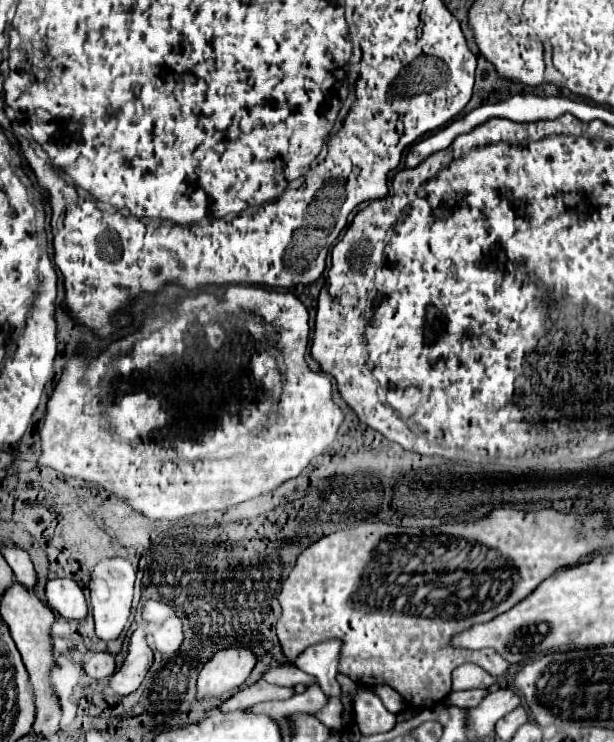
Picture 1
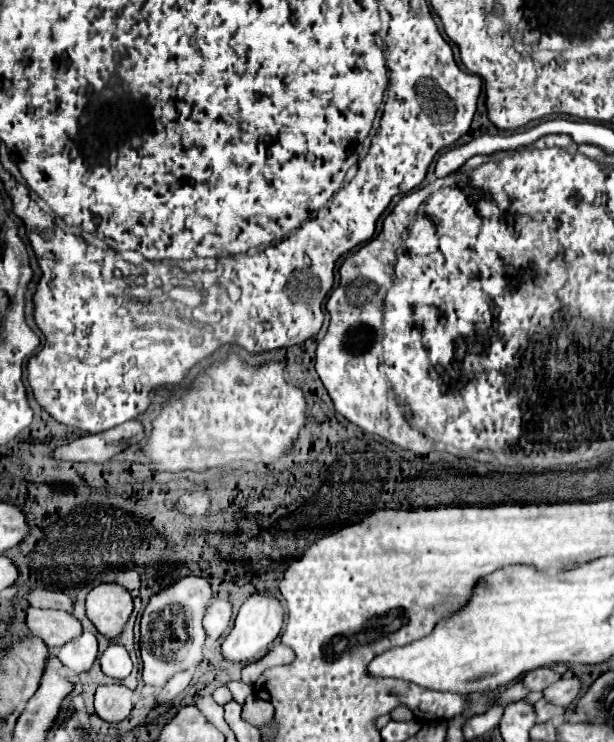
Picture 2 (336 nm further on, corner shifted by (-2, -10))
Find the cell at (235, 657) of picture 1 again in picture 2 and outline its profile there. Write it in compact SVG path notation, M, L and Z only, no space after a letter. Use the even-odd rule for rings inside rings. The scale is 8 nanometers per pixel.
M250 595L244 605L240 607L234 627L228 633L228 637L222 643L222 659L230 663L252 663L256 659L262 659L268 653L270 643L278 637L284 621L284 611L280 607L280 601L272 595Z

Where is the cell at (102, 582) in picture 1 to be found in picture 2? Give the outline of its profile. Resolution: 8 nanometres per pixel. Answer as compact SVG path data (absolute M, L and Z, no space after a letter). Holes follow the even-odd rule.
M112 641L108 645L108 649L100 655L100 665L102 665L104 675L108 675L112 679L124 679L132 671L132 659L130 659L126 647L116 641Z

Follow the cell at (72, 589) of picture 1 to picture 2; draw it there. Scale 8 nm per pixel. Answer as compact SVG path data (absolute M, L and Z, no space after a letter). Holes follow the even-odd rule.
M84 629L76 639L68 641L66 645L62 645L58 649L60 661L72 673L88 671L92 667L96 655L98 655L98 641L88 629Z

